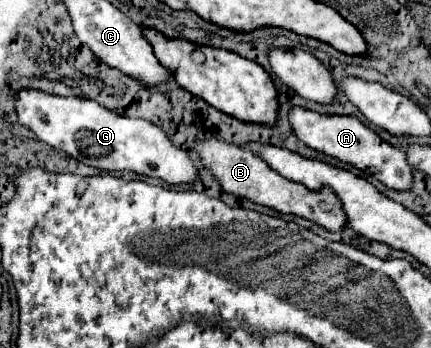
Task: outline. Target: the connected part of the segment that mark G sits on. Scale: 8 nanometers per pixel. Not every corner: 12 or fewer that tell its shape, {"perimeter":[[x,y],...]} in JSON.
{"perimeter":[[21,91],[19,123],[103,171],[195,183],[155,123]]}

